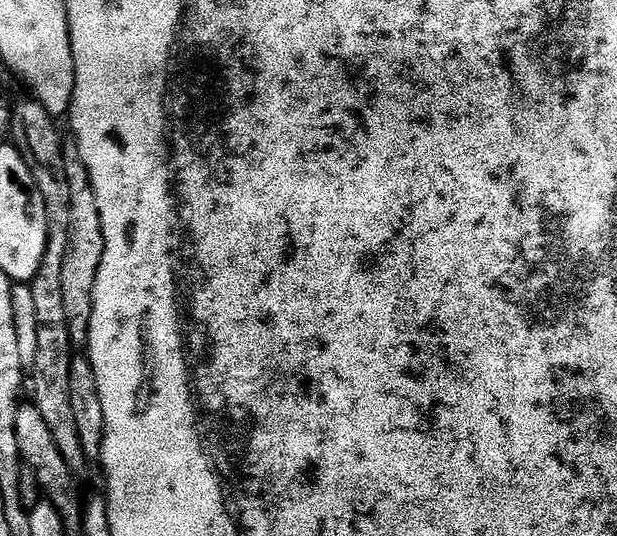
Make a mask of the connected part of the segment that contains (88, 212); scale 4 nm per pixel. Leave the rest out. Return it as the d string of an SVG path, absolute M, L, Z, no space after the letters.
M70 141L64 147L64 161L68 173L70 212L68 213L68 247L64 249L64 273L60 276L60 290L64 296L64 317L70 330L71 344L85 344L92 321L92 297L96 289L96 273L104 253L104 233L100 225L100 213L96 209L96 193L92 189L92 177L78 155L78 144Z

